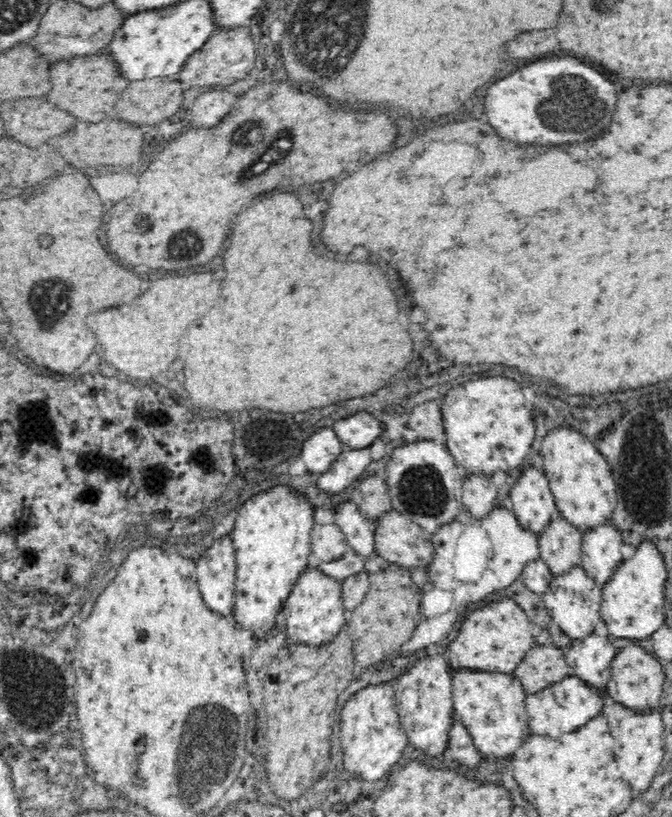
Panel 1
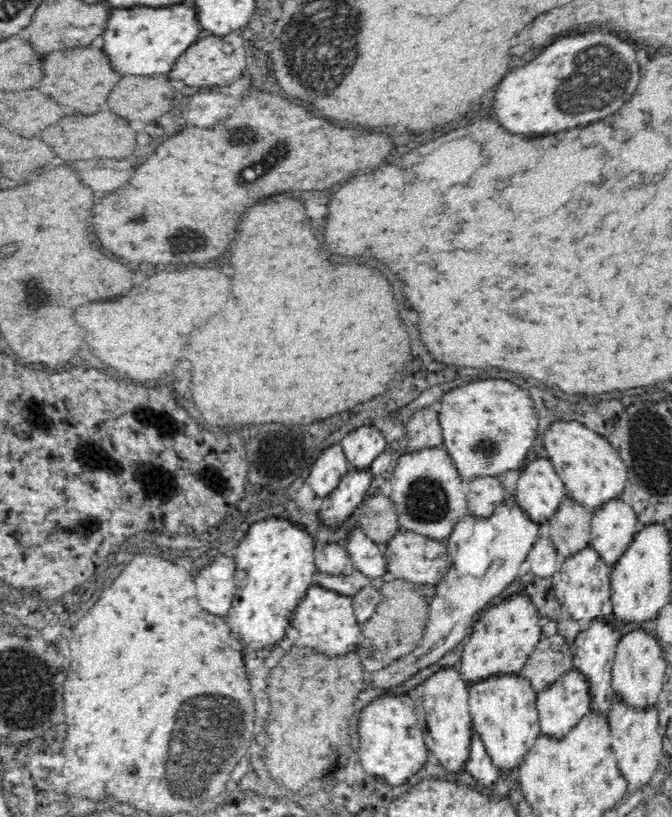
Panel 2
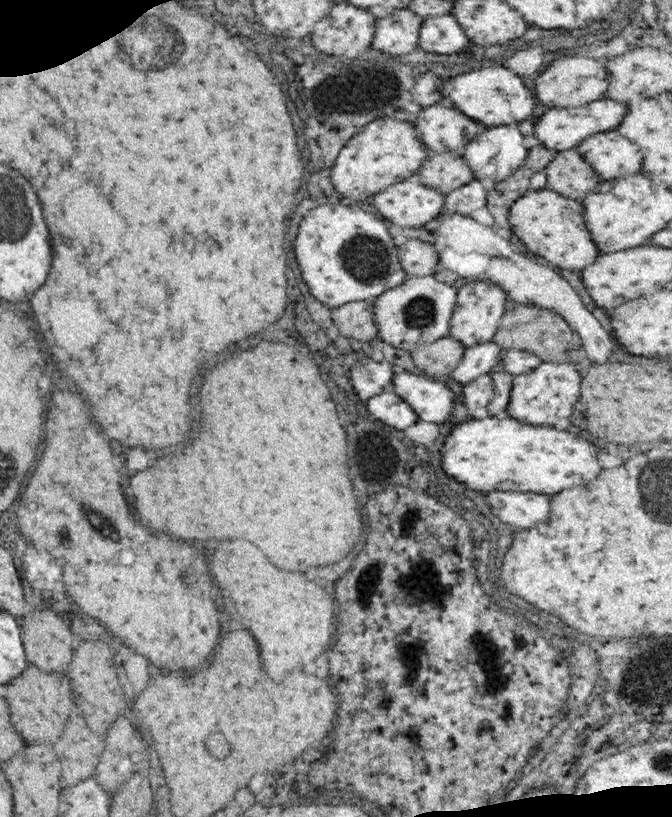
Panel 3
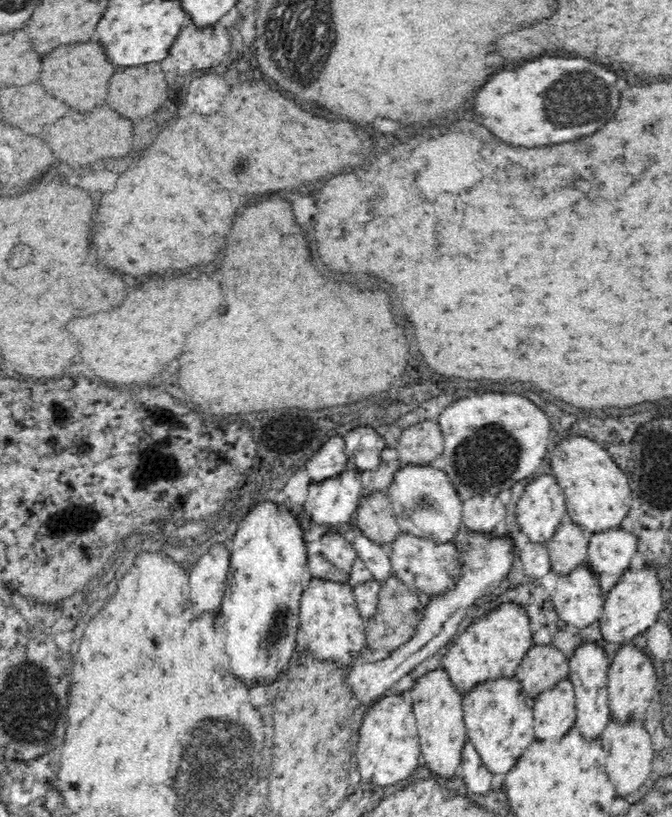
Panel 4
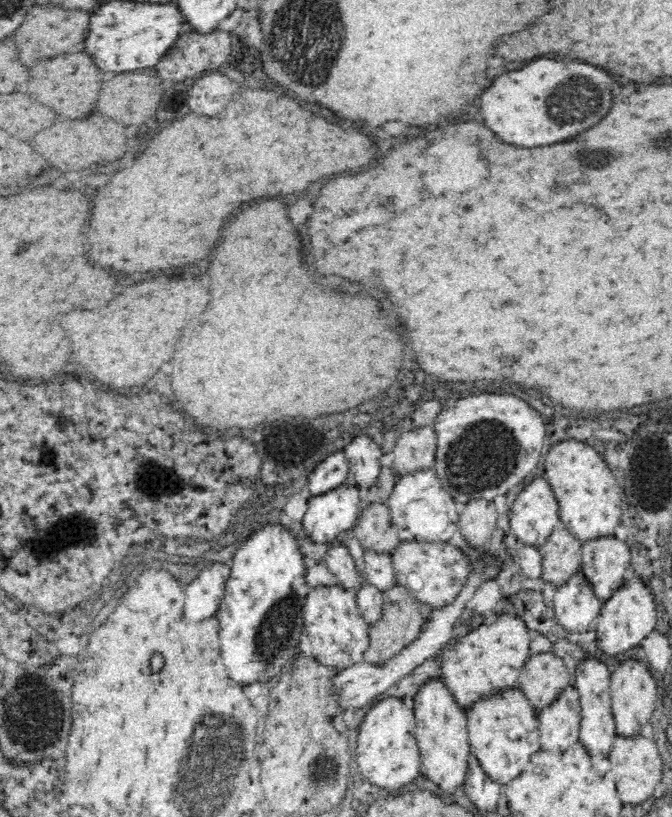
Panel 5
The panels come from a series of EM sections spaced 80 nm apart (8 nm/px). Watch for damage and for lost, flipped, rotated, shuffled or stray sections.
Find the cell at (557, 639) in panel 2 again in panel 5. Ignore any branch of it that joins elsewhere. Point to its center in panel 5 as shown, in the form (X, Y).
(546, 676)

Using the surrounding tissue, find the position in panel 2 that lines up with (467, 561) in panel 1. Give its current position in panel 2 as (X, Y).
(475, 559)

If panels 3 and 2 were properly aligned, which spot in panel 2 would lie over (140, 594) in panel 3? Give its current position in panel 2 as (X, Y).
(175, 195)

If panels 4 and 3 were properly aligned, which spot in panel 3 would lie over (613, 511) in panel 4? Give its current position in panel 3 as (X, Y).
(408, 131)

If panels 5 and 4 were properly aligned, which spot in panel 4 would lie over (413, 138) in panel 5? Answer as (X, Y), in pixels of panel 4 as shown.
(406, 138)

